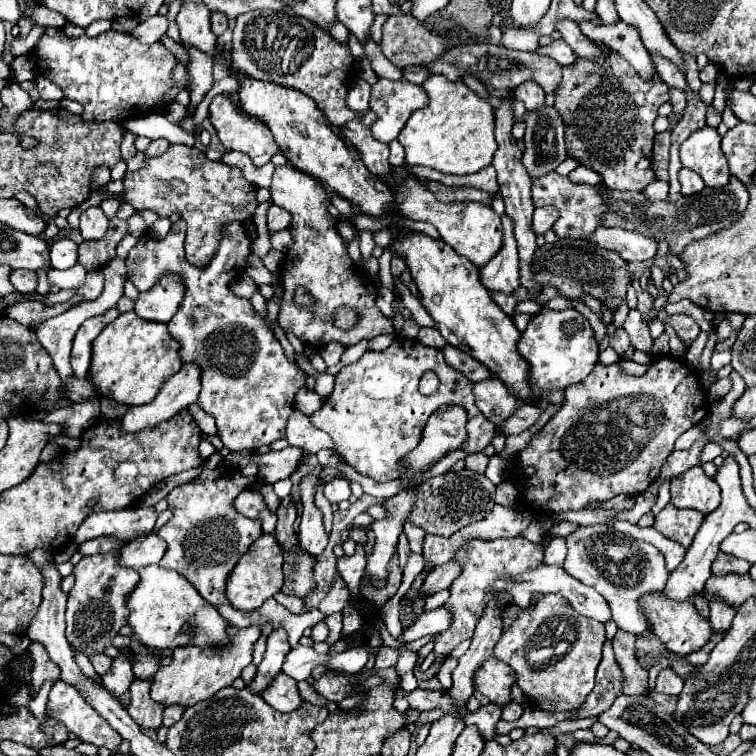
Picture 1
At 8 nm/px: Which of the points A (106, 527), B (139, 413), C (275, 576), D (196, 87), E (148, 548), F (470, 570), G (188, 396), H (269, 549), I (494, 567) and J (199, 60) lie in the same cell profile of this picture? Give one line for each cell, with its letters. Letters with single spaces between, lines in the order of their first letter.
A
B G
C H
D J
E
F I

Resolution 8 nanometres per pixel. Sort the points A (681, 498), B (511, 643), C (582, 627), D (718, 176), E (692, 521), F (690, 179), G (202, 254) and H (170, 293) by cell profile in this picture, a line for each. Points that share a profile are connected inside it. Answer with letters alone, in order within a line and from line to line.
A
B C
D
E
F
G
H

